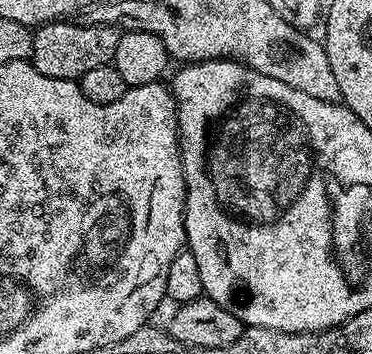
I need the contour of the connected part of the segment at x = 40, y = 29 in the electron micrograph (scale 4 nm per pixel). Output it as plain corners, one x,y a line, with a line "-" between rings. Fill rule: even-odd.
61,19
49,24
39,24
33,29
34,41
29,63
33,64
36,70
40,70
40,74
48,78
81,81
82,76
88,74
88,70
113,64
119,29
107,24
70,23
74,22

